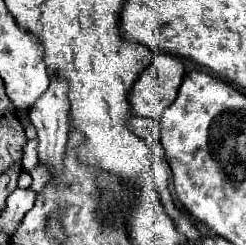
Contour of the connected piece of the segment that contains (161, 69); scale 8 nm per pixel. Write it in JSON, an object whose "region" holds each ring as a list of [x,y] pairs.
{"region":[[[158,54],[128,92],[132,114],[158,120],[162,112],[176,100],[182,78],[182,62],[174,56]]]}

